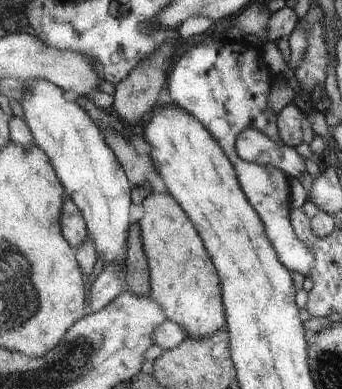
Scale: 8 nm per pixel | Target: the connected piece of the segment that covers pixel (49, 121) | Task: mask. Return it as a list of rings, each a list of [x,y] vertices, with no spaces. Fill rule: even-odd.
[[[45,79],[27,81],[27,87],[29,87],[27,95],[22,101],[27,124],[33,129],[37,144],[52,159],[59,178],[68,190],[68,195],[72,196],[77,201],[77,205],[81,207],[89,225],[90,235],[97,243],[99,256],[103,257],[105,266],[111,263],[126,265],[128,233],[131,231],[129,208],[133,203],[131,200],[133,186],[125,175],[125,167],[106,141],[106,133],[99,129],[99,125],[95,123],[95,119],[89,115],[87,109],[83,109],[77,101],[65,97],[68,95],[65,89]]]

